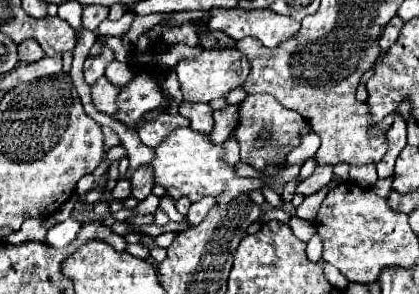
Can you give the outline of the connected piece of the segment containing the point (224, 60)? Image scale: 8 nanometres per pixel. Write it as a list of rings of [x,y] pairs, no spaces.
[[[236,48],[204,50],[196,58],[180,60],[178,66],[174,68],[174,72],[178,74],[178,82],[180,82],[184,100],[194,104],[194,102],[210,102],[216,98],[226,98],[228,92],[240,88],[250,74],[250,64],[248,64],[246,56],[242,56],[242,52]]]

